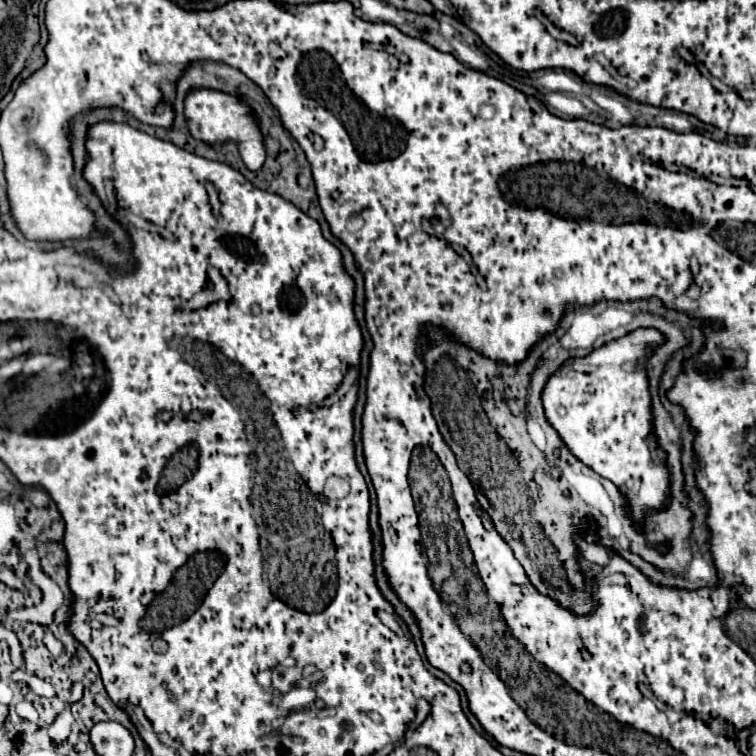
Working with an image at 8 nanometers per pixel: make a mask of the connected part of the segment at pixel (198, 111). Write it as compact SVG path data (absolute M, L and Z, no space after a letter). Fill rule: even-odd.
M190 90L184 98L184 116L186 116L188 130L194 140L200 140L208 146L236 142L244 164L250 170L260 170L267 153L262 132L254 113L253 115L252 113L252 109L249 110L249 106L245 105L240 98L220 92L220 90ZM216 108L224 108L224 114L222 114L222 110L218 112Z

